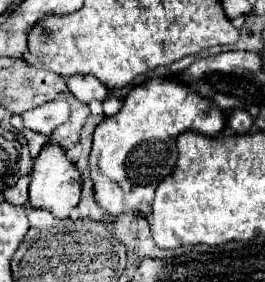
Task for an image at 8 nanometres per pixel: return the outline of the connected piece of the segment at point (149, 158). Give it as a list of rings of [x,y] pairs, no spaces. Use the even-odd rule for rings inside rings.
[[[172,77],[164,79],[150,79],[142,85],[136,85],[128,97],[124,99],[122,109],[106,117],[96,129],[92,139],[92,151],[90,151],[90,177],[94,183],[94,199],[96,203],[110,215],[120,215],[124,209],[142,209],[142,205],[150,205],[154,201],[154,191],[158,183],[168,177],[176,165],[176,137],[184,131],[196,131],[200,135],[218,135],[224,127],[224,115],[218,105],[212,105],[212,101],[204,101],[198,97],[198,93],[192,93],[184,85],[176,81],[168,81]]]

